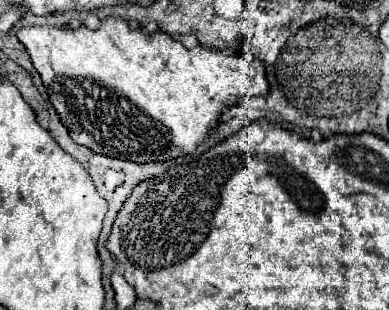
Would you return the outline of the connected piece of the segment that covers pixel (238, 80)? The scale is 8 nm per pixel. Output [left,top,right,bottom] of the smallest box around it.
[17,17,269,163]

